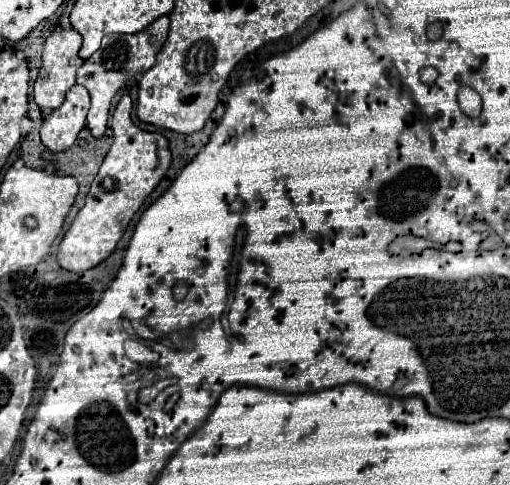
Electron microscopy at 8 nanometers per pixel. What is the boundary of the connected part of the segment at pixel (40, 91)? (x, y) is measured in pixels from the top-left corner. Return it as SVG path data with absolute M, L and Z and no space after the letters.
M75 29L69 31L53 31L47 41L45 41L45 49L43 49L43 63L39 69L39 77L35 81L35 103L41 109L57 109L63 99L65 93L75 85L75 71L83 65L83 61L79 59L79 49L81 49L81 35Z

